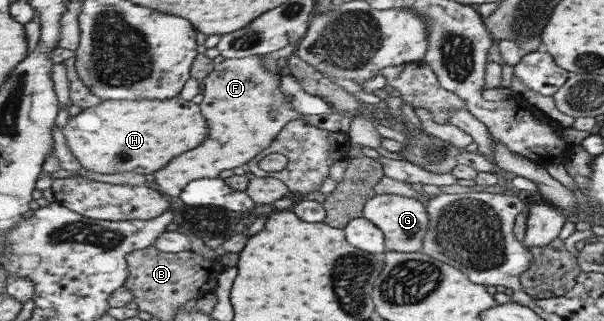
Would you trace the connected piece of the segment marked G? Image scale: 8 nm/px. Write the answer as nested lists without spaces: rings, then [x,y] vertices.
[[[376,194],[364,205],[364,217],[384,231],[387,241],[386,251],[423,252],[423,241],[429,233],[431,223],[430,211],[427,210],[424,201],[402,195]]]

